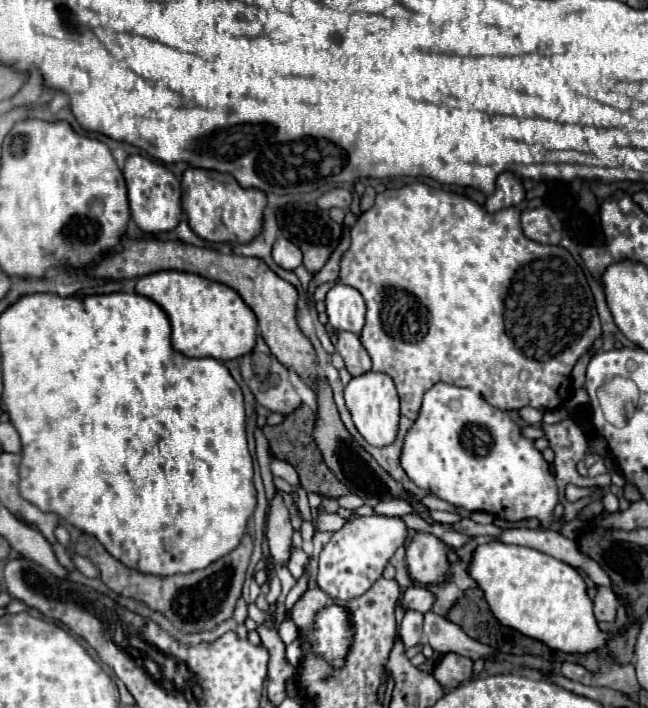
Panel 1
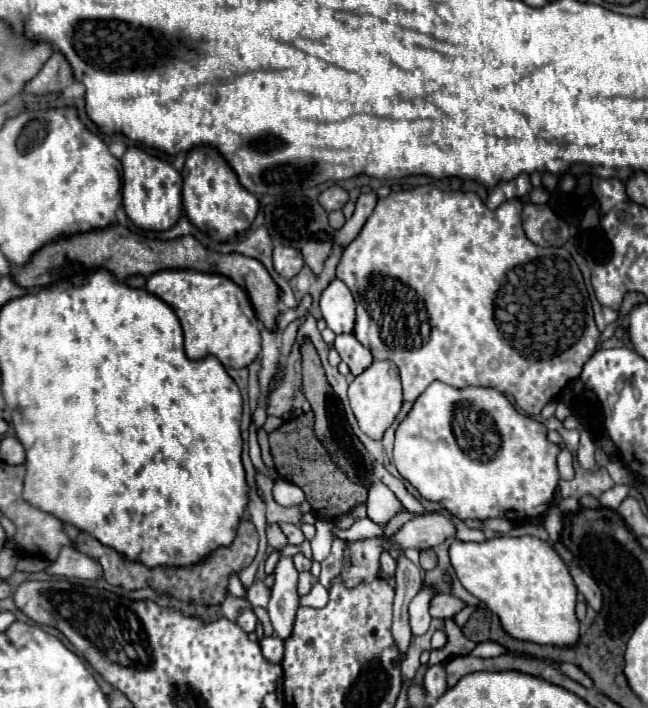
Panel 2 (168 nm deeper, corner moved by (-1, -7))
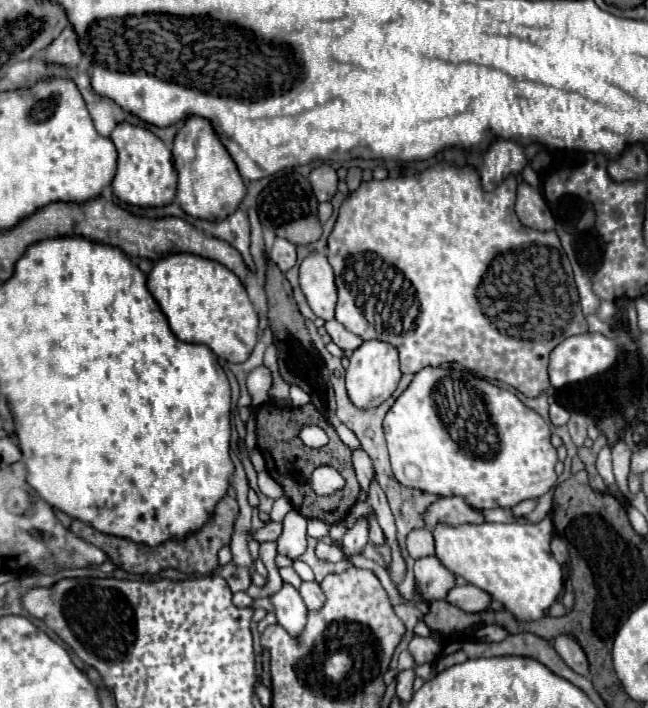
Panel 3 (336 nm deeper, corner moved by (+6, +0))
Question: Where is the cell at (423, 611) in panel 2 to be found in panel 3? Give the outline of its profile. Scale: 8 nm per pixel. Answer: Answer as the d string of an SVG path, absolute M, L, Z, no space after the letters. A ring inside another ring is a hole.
M434 556L416 560L414 574L416 574L416 594L428 602L444 598L446 592L454 586L454 574L446 570Z

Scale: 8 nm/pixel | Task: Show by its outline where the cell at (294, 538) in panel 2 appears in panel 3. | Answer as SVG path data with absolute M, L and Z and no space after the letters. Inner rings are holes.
M268 522L262 530L256 530L252 538L256 538L258 542L266 542L266 540L278 540L280 534L282 534L282 522Z

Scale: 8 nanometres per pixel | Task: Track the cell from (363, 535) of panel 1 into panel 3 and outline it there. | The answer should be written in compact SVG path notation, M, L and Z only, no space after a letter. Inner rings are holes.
M440 498L428 512L424 512L424 522L432 530L438 522L444 522L448 526L460 526L460 524L480 524L484 522L482 514L474 508L470 508L462 498Z

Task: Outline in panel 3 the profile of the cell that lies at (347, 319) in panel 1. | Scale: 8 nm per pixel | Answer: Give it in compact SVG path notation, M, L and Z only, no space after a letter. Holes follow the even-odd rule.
M314 252L300 264L300 286L312 308L312 312L322 320L332 320L336 312L336 282L332 266L326 256Z

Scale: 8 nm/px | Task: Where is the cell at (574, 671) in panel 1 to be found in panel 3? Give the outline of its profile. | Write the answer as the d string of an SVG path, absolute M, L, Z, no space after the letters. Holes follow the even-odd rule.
M566 634L558 636L554 640L554 648L558 652L558 656L580 676L588 676L588 660L586 654L582 652L582 648L578 646L578 642Z

